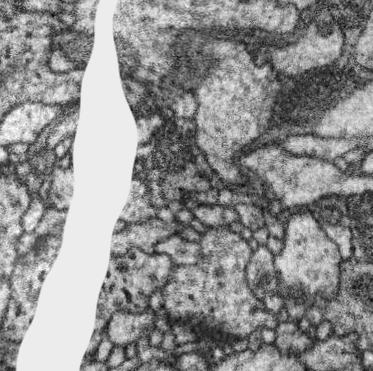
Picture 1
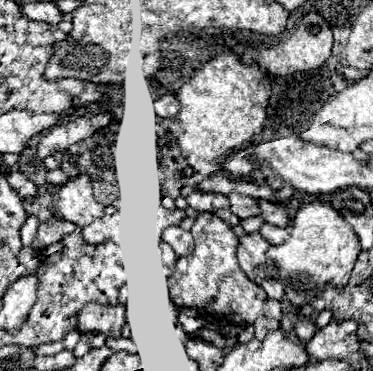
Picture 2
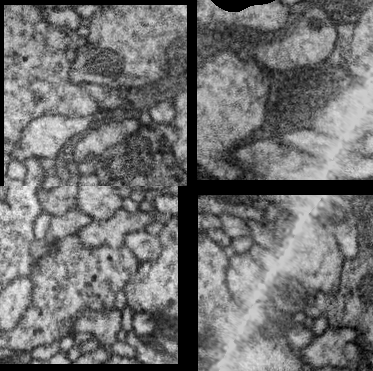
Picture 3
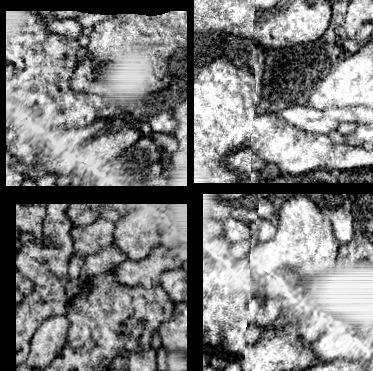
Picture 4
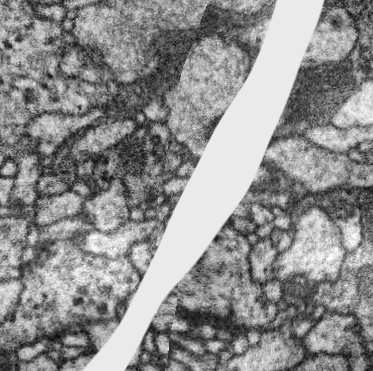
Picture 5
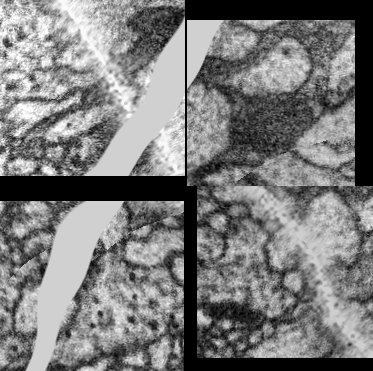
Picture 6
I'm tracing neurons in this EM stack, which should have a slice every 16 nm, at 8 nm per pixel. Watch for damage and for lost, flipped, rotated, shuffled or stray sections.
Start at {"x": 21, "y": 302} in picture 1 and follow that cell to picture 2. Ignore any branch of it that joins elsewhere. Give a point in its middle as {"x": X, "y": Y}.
{"x": 76, "y": 273}

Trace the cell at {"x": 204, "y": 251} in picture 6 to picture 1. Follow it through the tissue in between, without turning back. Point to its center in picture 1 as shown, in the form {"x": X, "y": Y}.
{"x": 183, "y": 253}

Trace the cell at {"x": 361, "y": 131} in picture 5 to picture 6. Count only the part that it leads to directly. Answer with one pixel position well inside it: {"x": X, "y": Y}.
{"x": 329, "y": 156}

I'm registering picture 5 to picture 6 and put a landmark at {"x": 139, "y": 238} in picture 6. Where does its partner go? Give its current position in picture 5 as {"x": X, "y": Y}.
{"x": 107, "y": 231}

